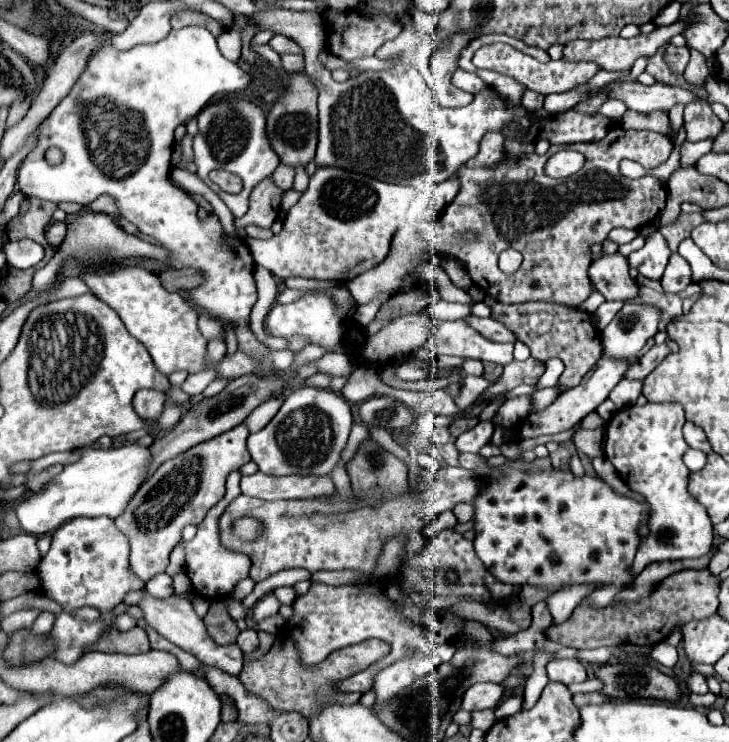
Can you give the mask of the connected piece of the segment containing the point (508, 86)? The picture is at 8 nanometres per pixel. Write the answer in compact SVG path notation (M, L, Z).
M491 71L491 74L485 74L483 80L485 80L493 90L497 90L503 98L509 98L509 100L513 100L513 102L519 102L521 96L523 96L523 92L527 90L527 88L525 88L521 82L517 82L515 78L498 74L495 71Z

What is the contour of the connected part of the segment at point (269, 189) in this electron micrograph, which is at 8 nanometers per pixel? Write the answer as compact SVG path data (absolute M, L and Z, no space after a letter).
M271 176L263 178L251 192L249 196L249 210L245 216L235 220L235 228L241 236L243 228L249 224L261 226L261 228L271 228L279 214L279 202L283 198L283 190L273 182Z

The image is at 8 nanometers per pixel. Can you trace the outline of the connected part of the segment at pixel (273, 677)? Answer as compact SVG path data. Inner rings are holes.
M277 638L275 644L271 646L271 650L247 664L241 674L239 674L239 682L245 686L247 692L251 694L257 694L263 702L267 702L275 712L299 712L303 714L307 720L311 720L315 714L319 714L325 706L323 702L319 704L315 700L315 696L325 694L325 704L341 704L341 706L347 706L347 704L355 704L359 702L361 694L343 694L343 692L337 692L333 688L333 682L339 682L351 674L357 674L361 670L365 670L369 664L373 664L375 660L379 660L381 656L385 656L389 652L387 644L381 642L381 640L365 640L361 644L355 644L355 646L347 646L347 648L341 648L341 650L335 650L333 654L329 654L329 658L325 662L321 662L319 666L311 670L303 668L299 664L299 658L297 658L297 648L293 644L293 640L289 638Z

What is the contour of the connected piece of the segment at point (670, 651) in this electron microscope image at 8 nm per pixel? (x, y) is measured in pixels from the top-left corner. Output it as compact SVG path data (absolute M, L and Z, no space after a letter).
M665 642L657 644L651 651L650 656L667 668L673 668L678 661L677 648Z

